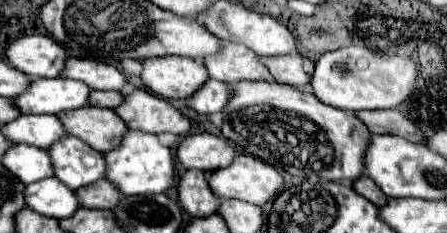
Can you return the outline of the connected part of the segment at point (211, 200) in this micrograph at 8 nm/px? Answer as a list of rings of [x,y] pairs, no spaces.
[[[183,170],[179,178],[179,202],[191,216],[211,216],[219,210],[221,200],[209,188],[203,170]]]

